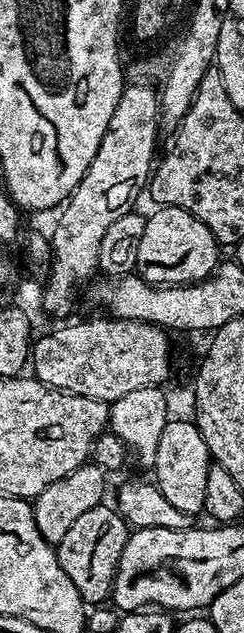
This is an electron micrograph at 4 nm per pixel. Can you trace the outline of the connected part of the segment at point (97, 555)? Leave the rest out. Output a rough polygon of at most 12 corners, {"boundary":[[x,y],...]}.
{"boundary":[[111,505],[55,547],[85,603],[111,595],[130,527]]}

